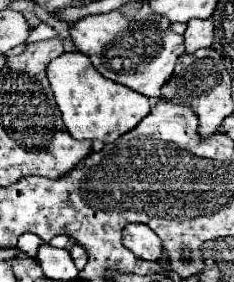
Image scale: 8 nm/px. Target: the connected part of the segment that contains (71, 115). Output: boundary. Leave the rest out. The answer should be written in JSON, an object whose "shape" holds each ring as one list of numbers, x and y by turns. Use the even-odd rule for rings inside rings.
{"shape":[[78,51,62,53,54,61,50,61,46,77,50,81,58,109,62,113,62,121,74,139,88,139,88,141,98,139,104,143,116,141,126,131,134,129,152,109,150,99,98,73,98,69,94,69,86,53]]}

